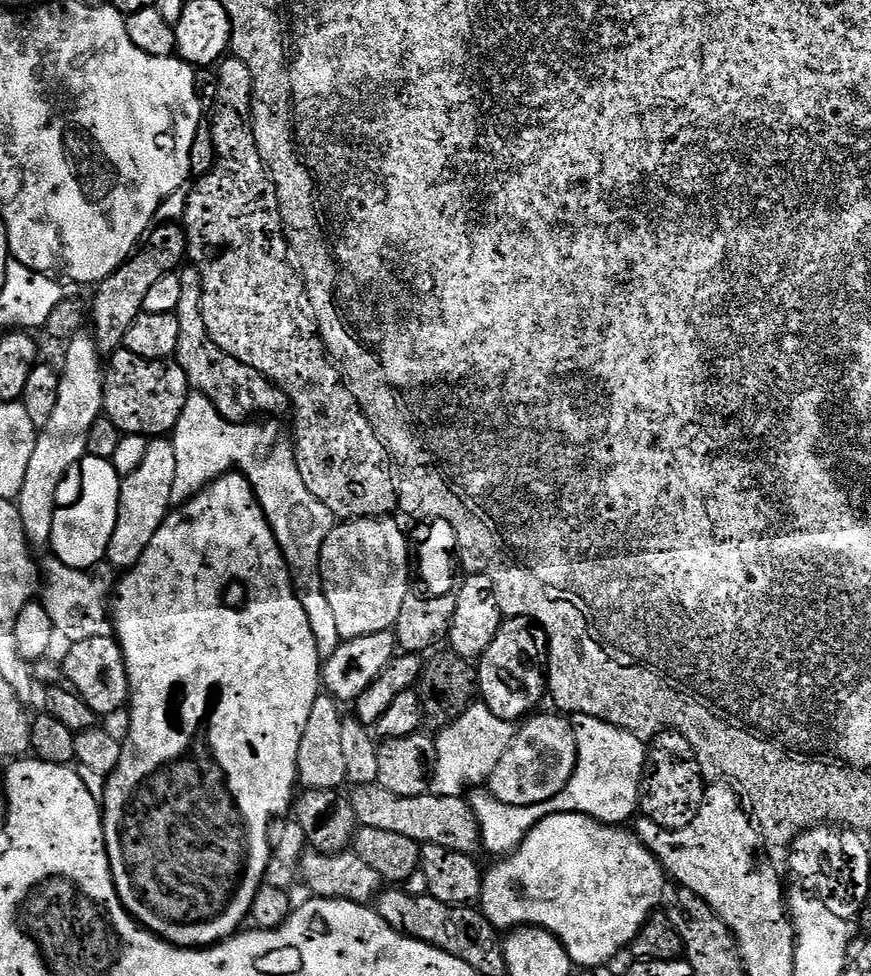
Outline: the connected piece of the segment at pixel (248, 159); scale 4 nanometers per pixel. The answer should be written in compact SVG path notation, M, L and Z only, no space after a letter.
M228 54L220 61L215 72L216 101L212 104L210 123L216 164L197 179L200 181L196 185L191 185L193 188L187 193L182 219L182 227L188 234L187 259L199 267L204 287L202 318L206 322L206 330L213 342L226 350L226 354L258 370L288 396L291 411L296 411L294 443L298 471L310 494L314 494L314 498L318 498L318 502L322 502L322 506L326 506L326 510L330 510L340 522L391 517L400 502L394 457L388 451L387 443L380 439L368 421L367 414L361 410L341 369L326 355L320 329L306 307L306 285L297 273L296 276L292 273L288 265L290 245L280 217L276 185L258 154L252 133L250 66L246 66L246 62L242 62L235 54Z

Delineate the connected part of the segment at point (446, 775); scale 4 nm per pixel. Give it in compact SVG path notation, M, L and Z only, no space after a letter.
M482 702L473 703L462 718L458 718L449 728L439 729L436 741L436 767L432 769L433 796L464 796L467 788L475 784L483 785L486 774L506 754L517 729L513 721L498 718Z

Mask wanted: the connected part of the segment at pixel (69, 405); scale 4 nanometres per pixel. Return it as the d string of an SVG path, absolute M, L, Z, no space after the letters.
M81 330L70 342L70 351L66 354L64 367L59 369L60 385L58 386L58 403L54 405L54 414L44 428L39 429L34 448L34 458L30 458L30 467L26 470L26 482L22 482L22 490L18 497L18 507L22 514L22 524L29 541L33 545L47 545L52 539L54 514L58 507L56 495L60 492L60 483L68 476L68 471L75 469L85 456L89 455L88 439L90 426L102 415L104 410L104 373L102 367L102 353L98 347L98 340L91 331Z

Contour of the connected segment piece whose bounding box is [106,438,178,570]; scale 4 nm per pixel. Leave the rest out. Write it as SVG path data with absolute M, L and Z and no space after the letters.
M149 439L148 453L142 466L138 466L138 470L134 470L134 474L123 477L120 482L118 518L106 557L107 563L113 569L133 568L138 562L138 558L142 558L146 546L150 546L154 534L158 534L158 526L162 526L162 522L173 507L174 474L178 474L178 461L174 458L174 446L171 439Z

